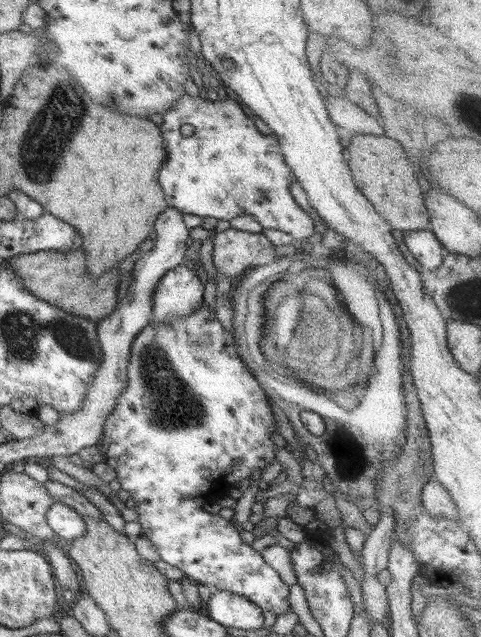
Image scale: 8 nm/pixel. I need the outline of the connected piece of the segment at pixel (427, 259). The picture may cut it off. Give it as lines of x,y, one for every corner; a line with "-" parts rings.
430,229
403,232
403,241
423,268
434,270
442,264
445,249

